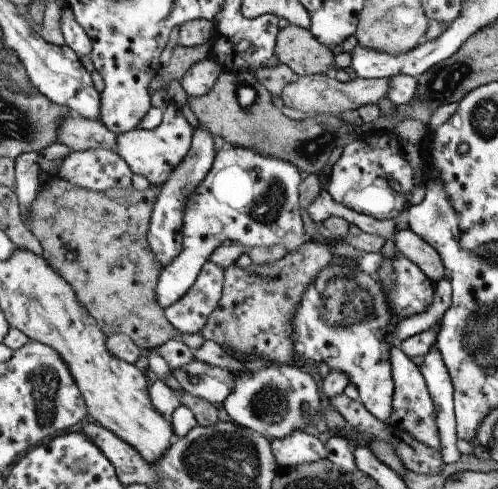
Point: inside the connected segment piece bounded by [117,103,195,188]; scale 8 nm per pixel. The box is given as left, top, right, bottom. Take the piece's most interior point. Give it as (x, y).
(155, 153)

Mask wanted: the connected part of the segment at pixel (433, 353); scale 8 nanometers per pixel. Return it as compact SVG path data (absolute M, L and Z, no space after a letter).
M434 346L425 356L419 366L425 378L429 393L436 407L436 424L442 448L443 462L452 463L460 458L460 451L456 447L457 430L455 421L455 406L453 401L453 384L442 360L441 354Z

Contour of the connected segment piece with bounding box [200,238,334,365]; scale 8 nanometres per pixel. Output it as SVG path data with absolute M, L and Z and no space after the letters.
M308 239L303 247L286 253L280 260L273 263L254 264L242 268L233 263L224 269L223 291L212 314L202 327L200 334L206 341L214 341L222 346L230 346L239 355L260 355L270 364L294 365L295 345L293 344L293 328L291 322L300 299L310 283L315 281L319 272L328 264L334 262L333 244L330 241L313 241Z

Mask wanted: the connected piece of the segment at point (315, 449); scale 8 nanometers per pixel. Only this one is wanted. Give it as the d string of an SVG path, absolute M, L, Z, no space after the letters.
M302 431L271 441L272 454L280 469L313 463L327 456L325 444L320 439Z

